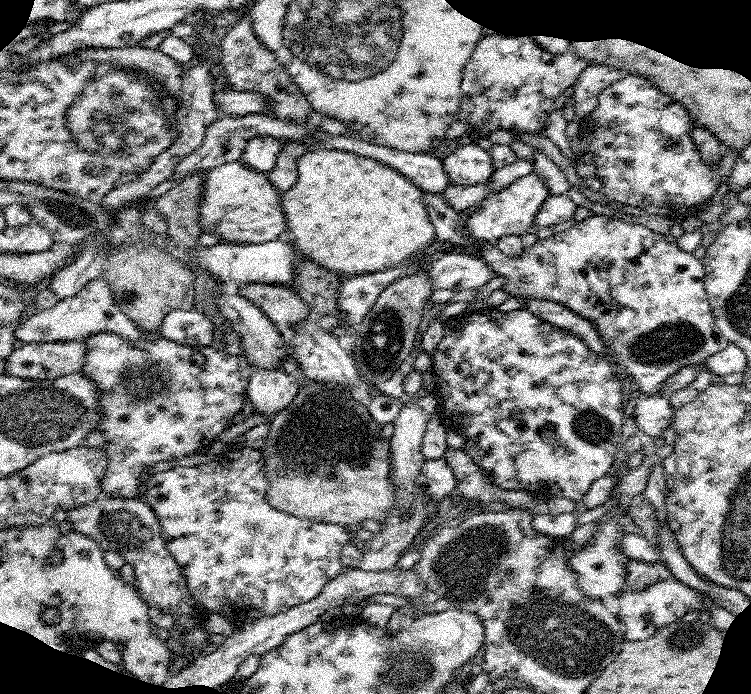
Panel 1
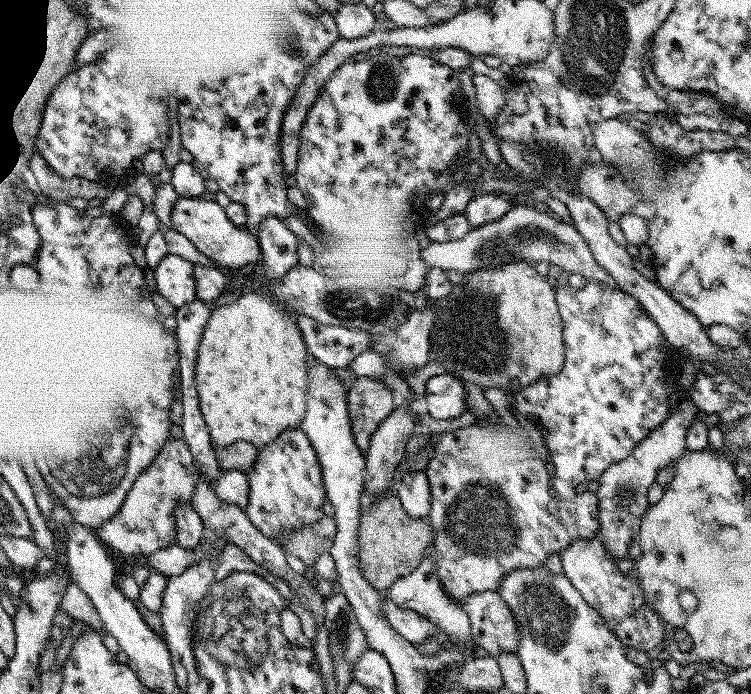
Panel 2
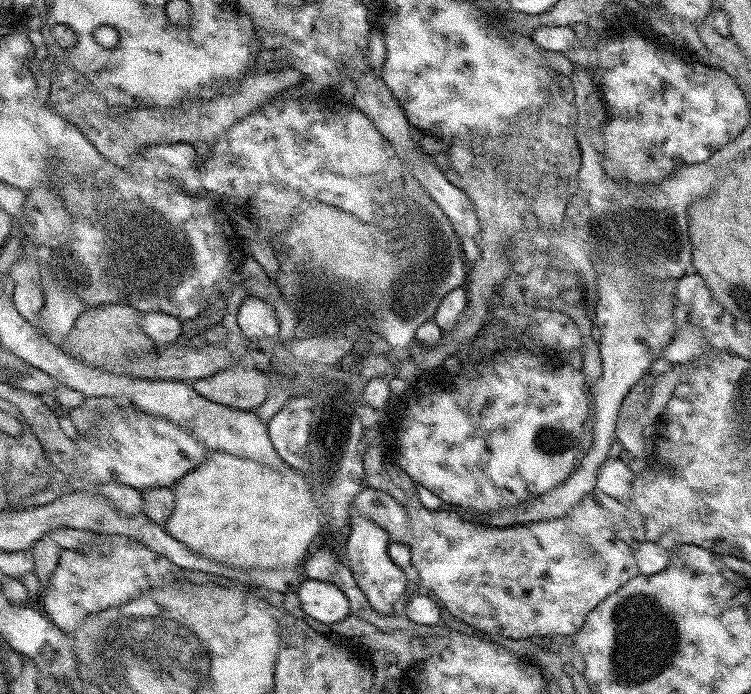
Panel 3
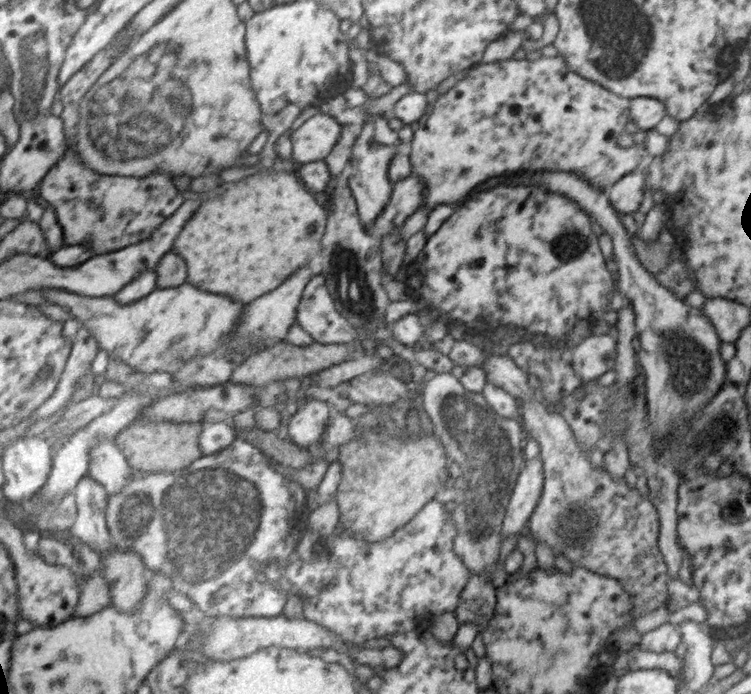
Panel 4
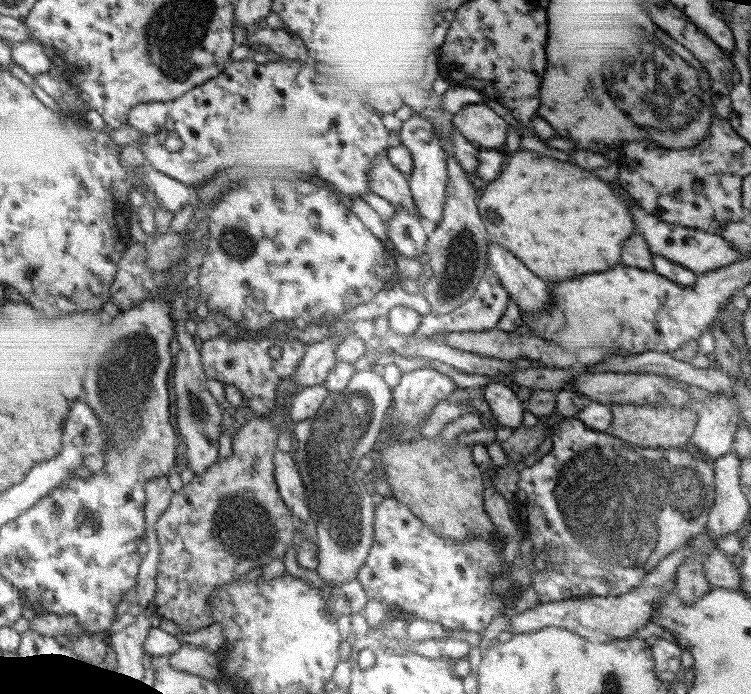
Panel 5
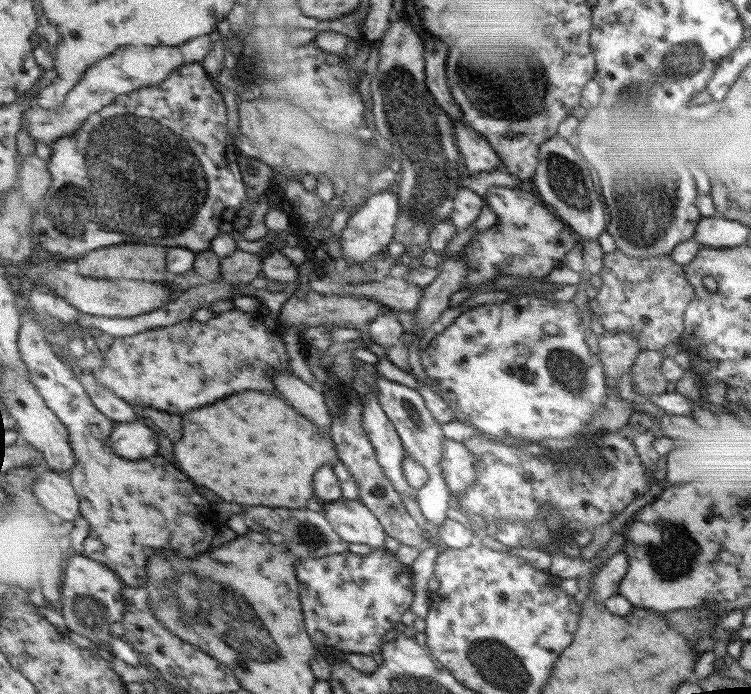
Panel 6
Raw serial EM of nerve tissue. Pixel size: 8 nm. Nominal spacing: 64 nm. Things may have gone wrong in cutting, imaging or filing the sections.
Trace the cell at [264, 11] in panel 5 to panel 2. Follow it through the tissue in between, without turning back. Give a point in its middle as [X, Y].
[95, 43]

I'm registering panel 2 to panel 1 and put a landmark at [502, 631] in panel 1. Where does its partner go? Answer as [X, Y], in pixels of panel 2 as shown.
[607, 103]

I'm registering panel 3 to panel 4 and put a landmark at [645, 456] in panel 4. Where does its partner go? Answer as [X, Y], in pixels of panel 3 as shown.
[581, 222]

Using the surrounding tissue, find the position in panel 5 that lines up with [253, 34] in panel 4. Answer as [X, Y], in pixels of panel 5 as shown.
[538, 18]

